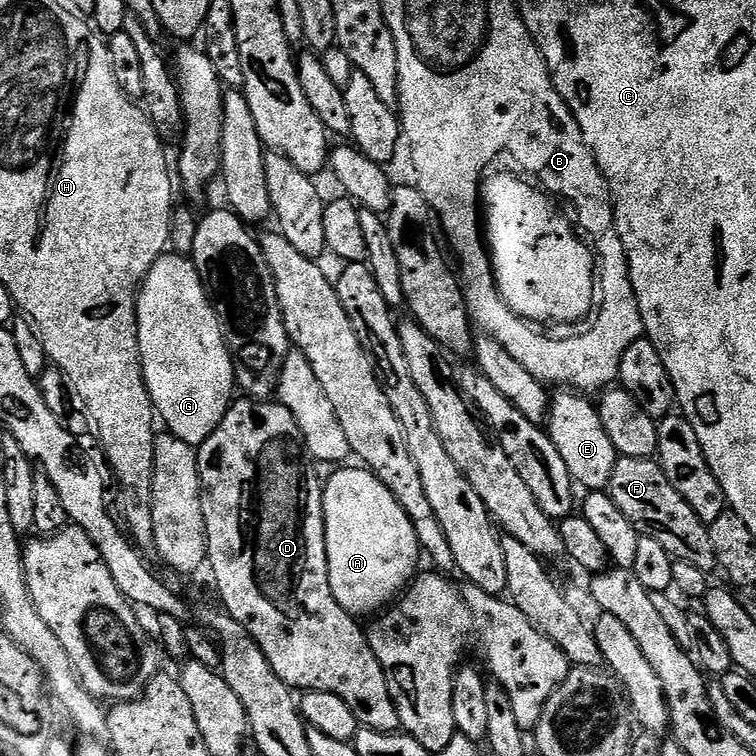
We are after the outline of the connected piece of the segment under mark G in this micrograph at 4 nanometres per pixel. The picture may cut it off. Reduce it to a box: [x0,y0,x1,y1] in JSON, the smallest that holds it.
[136,254,238,444]

